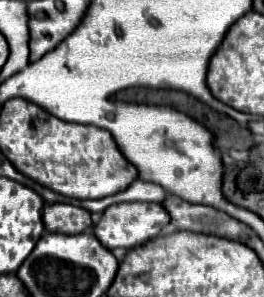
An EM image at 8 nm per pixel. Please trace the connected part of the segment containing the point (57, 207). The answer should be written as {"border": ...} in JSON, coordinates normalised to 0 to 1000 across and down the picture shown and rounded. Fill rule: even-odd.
{"border":[[[174,687],[159,700],[167,768],[235,788],[303,788],[348,768],[348,734],[333,707],[265,687]]]}

